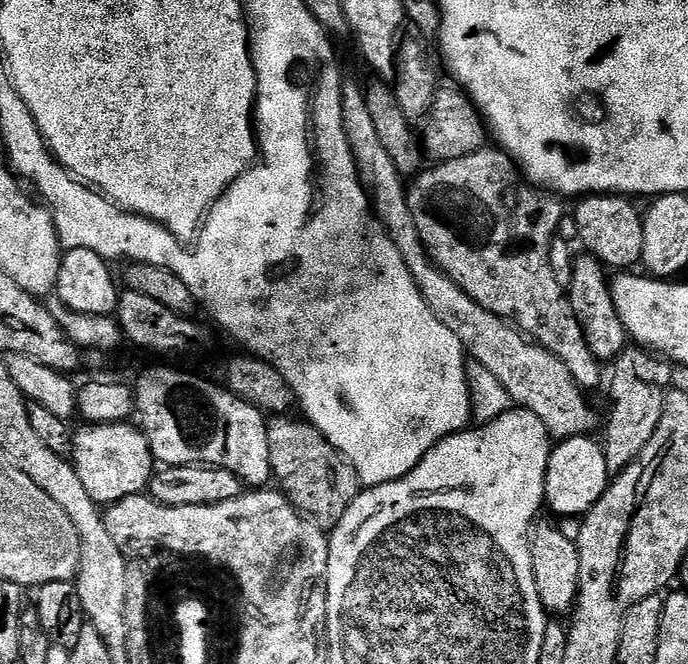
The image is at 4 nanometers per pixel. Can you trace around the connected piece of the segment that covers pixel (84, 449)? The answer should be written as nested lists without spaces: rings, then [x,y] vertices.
[[[132,422],[77,427],[72,437],[70,459],[86,494],[90,494],[98,506],[117,504],[122,498],[139,496],[152,481],[152,451],[144,433]]]

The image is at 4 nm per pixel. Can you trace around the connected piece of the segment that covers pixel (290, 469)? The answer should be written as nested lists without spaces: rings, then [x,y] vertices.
[[[276,414],[268,420],[268,441],[270,442],[270,466],[272,467],[272,480],[277,484],[279,491],[294,505],[301,514],[308,517],[313,524],[319,524],[325,530],[336,527],[336,523],[346,514],[348,507],[359,496],[362,485],[354,466],[349,464],[334,446],[314,425],[303,418],[291,420],[288,414]]]

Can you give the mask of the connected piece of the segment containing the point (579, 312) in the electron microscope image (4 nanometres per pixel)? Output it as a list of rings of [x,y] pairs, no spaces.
[[[583,255],[575,257],[573,277],[566,289],[568,300],[572,303],[572,316],[578,318],[578,326],[582,326],[590,354],[594,354],[594,358],[601,362],[615,362],[625,348],[629,347],[628,331],[622,326],[622,318],[618,318],[618,310],[614,310],[612,305],[609,273],[595,256]]]

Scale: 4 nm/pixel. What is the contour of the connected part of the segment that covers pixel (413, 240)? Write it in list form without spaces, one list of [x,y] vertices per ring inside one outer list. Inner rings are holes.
[[[350,82],[344,84],[342,90],[342,122],[346,130],[346,142],[350,142],[350,150],[354,154],[354,162],[360,175],[360,185],[368,193],[369,201],[380,223],[383,224],[384,231],[388,233],[388,237],[394,242],[394,246],[398,246],[398,254],[402,254],[402,262],[406,262],[406,270],[410,270],[410,274],[414,278],[414,286],[418,286],[422,298],[426,298],[426,306],[430,306],[434,318],[438,318],[438,322],[442,322],[442,326],[446,326],[446,330],[453,332],[454,338],[458,338],[458,342],[462,342],[465,353],[473,361],[486,367],[498,378],[498,381],[506,388],[506,393],[510,394],[515,407],[524,408],[527,412],[539,418],[542,426],[546,426],[549,437],[553,441],[559,442],[569,440],[571,436],[587,436],[595,433],[596,412],[588,405],[588,400],[584,397],[587,395],[574,383],[570,370],[566,370],[566,366],[562,361],[540,347],[539,344],[530,342],[519,328],[509,324],[507,320],[495,316],[490,310],[486,310],[482,306],[478,306],[478,302],[474,302],[470,298],[470,294],[466,294],[453,280],[445,275],[441,268],[437,268],[432,263],[426,246],[418,234],[418,226],[414,226],[414,216],[410,214],[405,181],[402,179],[393,159],[390,158],[388,151],[385,151],[381,145],[381,140],[378,139],[377,129],[373,125],[371,115],[369,115],[369,107],[366,106],[364,95],[365,91],[360,86],[358,88]]]

